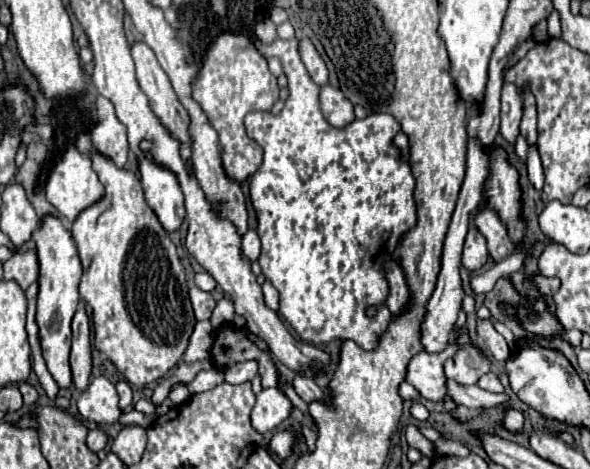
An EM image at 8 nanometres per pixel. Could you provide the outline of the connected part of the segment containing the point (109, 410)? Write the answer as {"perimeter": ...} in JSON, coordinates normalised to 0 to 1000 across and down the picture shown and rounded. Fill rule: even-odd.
{"perimeter":[[[159,804],[132,846],[132,876],[146,898],[190,906],[203,893],[197,825],[180,804]]]}

